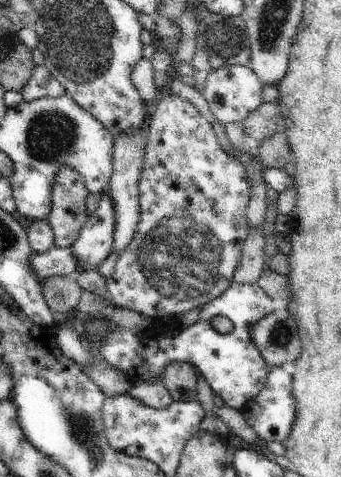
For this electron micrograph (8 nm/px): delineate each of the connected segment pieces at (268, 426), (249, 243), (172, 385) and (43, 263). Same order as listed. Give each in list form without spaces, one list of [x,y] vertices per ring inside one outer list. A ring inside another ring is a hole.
[[[274,367],[270,369],[264,388],[256,395],[256,398],[251,398],[242,407],[241,412],[244,414],[244,418],[254,428],[260,439],[267,442],[284,443],[290,436],[297,416],[297,402],[293,395],[292,381],[292,376],[288,374],[288,368]]]
[[[262,227],[260,229],[250,229],[246,239],[242,256],[236,267],[233,282],[243,285],[254,285],[264,270],[264,238],[262,237]]]
[[[172,361],[164,367],[160,380],[164,383],[164,386],[168,389],[168,392],[170,392],[174,401],[197,400],[196,395],[198,394],[198,391],[194,371],[198,373],[198,370],[186,361]]]
[[[54,246],[45,253],[32,253],[29,264],[33,272],[44,280],[56,275],[77,274],[79,270],[69,248],[59,249]]]

